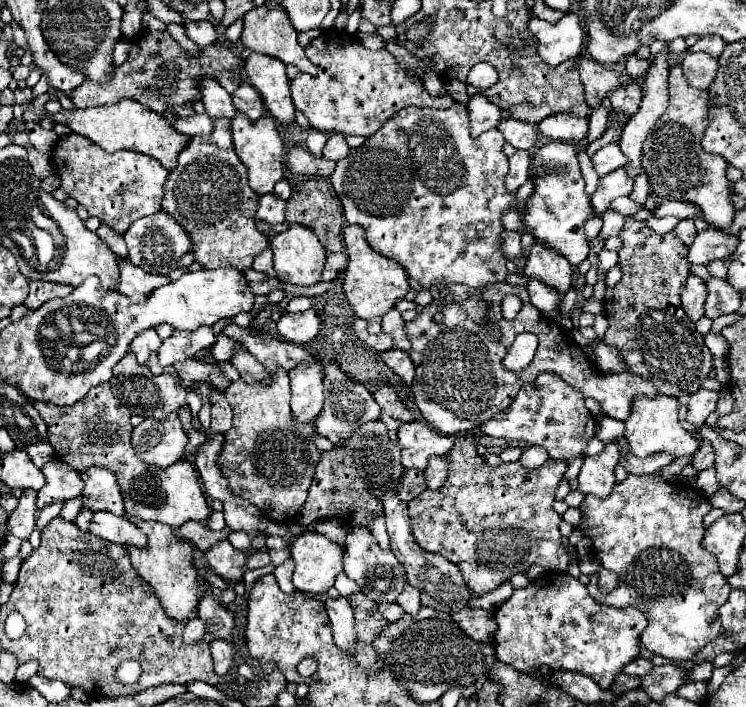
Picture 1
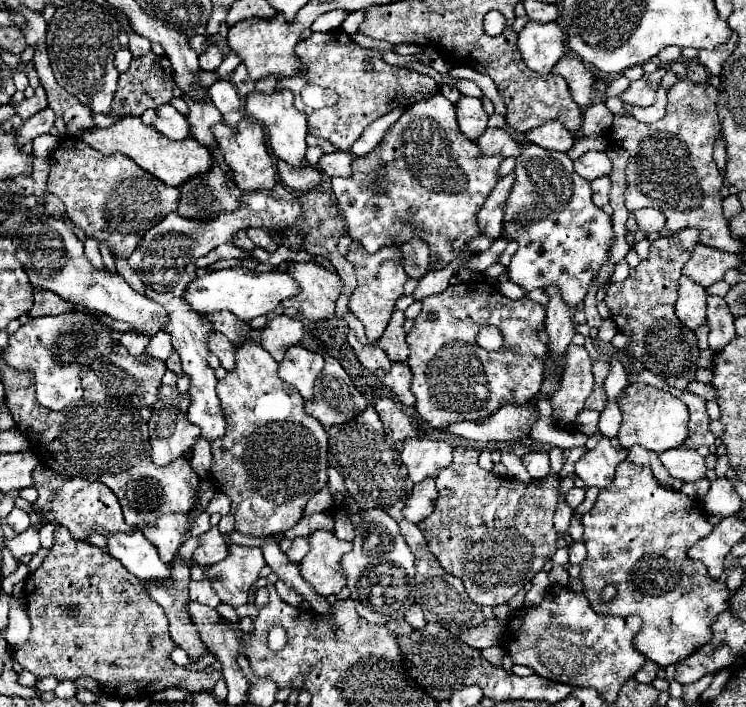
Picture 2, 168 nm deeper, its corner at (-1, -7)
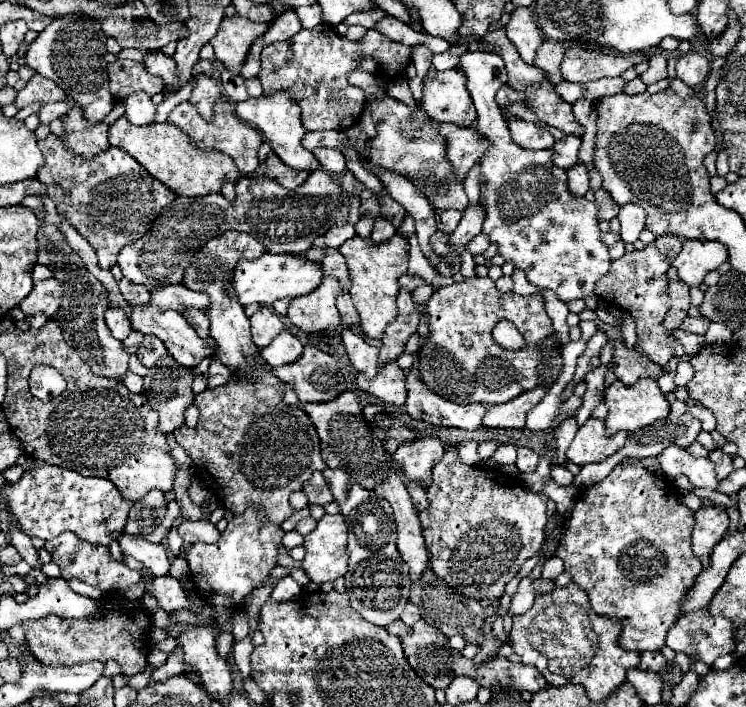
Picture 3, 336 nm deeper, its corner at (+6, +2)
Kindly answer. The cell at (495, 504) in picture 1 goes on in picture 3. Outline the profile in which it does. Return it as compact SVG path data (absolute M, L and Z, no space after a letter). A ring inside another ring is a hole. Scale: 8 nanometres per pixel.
M448 446L444 458L434 466L432 484L428 486L428 500L430 506L418 516L422 524L422 536L430 552L430 566L442 580L448 582L448 586L474 600L498 600L504 592L504 586L518 574L520 566L528 558L538 554L546 538L548 498L544 494L524 490L518 484L508 484L504 476L488 468L462 464L458 460L456 446Z

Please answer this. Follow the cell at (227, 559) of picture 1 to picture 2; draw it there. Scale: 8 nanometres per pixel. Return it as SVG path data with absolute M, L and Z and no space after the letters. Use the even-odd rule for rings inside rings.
M211 527L207 533L203 533L199 537L199 547L193 553L193 559L205 567L205 565L213 565L221 559L227 557L227 543L223 539L223 535L219 533L217 527Z

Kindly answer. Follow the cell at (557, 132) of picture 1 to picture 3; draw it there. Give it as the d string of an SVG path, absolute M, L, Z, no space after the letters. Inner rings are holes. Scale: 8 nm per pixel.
M510 118L508 128L510 128L516 144L520 144L524 148L552 148L556 142L546 124L534 124L534 122Z

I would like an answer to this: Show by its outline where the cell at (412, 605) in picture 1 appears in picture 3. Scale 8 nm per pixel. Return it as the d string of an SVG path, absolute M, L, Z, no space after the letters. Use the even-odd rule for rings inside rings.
M408 602L408 604L404 606L404 610L402 610L402 620L404 620L406 626L414 626L414 624L420 620L420 612L418 612L418 608L416 608L412 602Z

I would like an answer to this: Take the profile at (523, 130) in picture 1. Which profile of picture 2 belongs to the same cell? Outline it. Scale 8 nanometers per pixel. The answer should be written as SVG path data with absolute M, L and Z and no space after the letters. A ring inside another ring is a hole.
M487 129L479 139L477 145L483 155L501 155L501 157L517 157L519 143L511 139L511 135L503 129Z

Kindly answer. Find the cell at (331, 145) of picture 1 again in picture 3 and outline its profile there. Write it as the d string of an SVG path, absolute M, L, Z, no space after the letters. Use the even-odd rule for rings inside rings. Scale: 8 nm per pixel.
M316 148L316 150L312 150L312 154L320 162L320 166L324 170L328 170L330 174L342 174L346 170L346 160L344 160L344 154L340 150Z

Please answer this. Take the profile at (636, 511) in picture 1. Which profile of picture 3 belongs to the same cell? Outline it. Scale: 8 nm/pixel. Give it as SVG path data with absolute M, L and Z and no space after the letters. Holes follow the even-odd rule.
M624 458L620 464L614 466L614 470L610 472L610 476L606 476L602 482L590 486L588 490L582 490L578 500L576 500L576 506L570 514L570 518L566 520L564 524L564 534L562 534L562 544L558 546L558 558L564 560L564 570L572 576L572 582L578 584L590 598L590 606L594 612L602 614L602 616L612 616L612 618L618 618L622 620L622 634L620 634L620 646L626 648L626 650L634 650L634 652L646 652L646 650L652 650L652 652L658 652L662 646L664 646L664 638L668 634L668 630L674 626L674 622L680 618L682 614L682 600L686 596L686 592L694 586L694 580L698 578L698 574L702 572L702 564L700 560L692 554L692 548L690 548L690 532L694 528L694 512L690 508L686 508L680 500L678 500L678 488L670 482L670 480L664 480L662 476L646 470L638 458Z

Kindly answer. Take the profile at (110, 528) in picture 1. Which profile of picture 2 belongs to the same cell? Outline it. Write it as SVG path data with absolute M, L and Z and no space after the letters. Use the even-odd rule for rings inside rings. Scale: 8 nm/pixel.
M141 531L131 535L127 533L111 533L107 535L109 553L121 561L137 579L163 579L169 573L169 565L163 563L157 555L155 545L151 545Z

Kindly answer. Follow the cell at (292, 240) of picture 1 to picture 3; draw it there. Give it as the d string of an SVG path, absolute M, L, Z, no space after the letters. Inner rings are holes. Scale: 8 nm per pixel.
M322 276L318 288L310 294L296 296L290 300L288 318L294 326L304 332L334 330L340 324L340 314L336 308L336 296L342 292L340 282L332 276Z

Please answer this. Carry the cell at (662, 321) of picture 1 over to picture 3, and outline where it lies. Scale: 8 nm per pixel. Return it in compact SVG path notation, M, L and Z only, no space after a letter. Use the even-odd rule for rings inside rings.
M660 236L652 244L648 244L640 252L624 254L620 260L614 260L608 274L604 274L594 288L594 294L606 302L610 308L624 310L636 320L638 328L638 346L642 352L656 362L660 368L666 368L670 358L674 356L674 346L670 346L670 340L676 340L670 330L664 328L664 316L670 308L670 296L668 296L668 268L674 260L674 256L682 248L680 236Z

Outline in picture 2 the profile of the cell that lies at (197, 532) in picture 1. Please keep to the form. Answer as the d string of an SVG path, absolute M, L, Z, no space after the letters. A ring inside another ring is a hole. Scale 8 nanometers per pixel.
M169 513L167 517L159 517L159 521L153 521L151 525L143 525L143 529L139 531L157 547L161 561L171 563L187 537L187 529L189 523L183 513Z

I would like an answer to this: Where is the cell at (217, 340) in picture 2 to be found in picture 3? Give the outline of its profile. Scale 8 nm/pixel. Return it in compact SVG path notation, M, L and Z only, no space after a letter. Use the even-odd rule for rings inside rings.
M192 308L192 312L184 312L184 318L188 320L188 324L192 324L192 328L196 330L196 334L198 334L202 340L206 340L206 338L208 338L210 320L208 320L208 316L206 316L204 312L200 312L200 310L194 310L194 308Z

